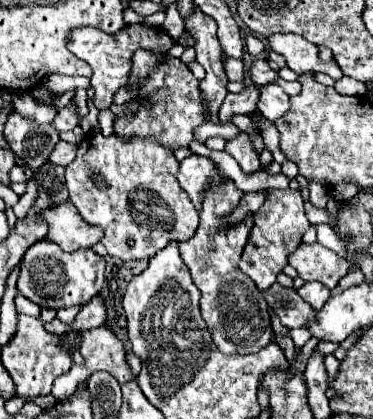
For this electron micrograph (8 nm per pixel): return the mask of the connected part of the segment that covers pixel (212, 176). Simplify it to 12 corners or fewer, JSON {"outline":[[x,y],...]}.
{"outline":[[190,156],[180,162],[178,184],[196,210],[202,190],[218,180],[210,158]]}

